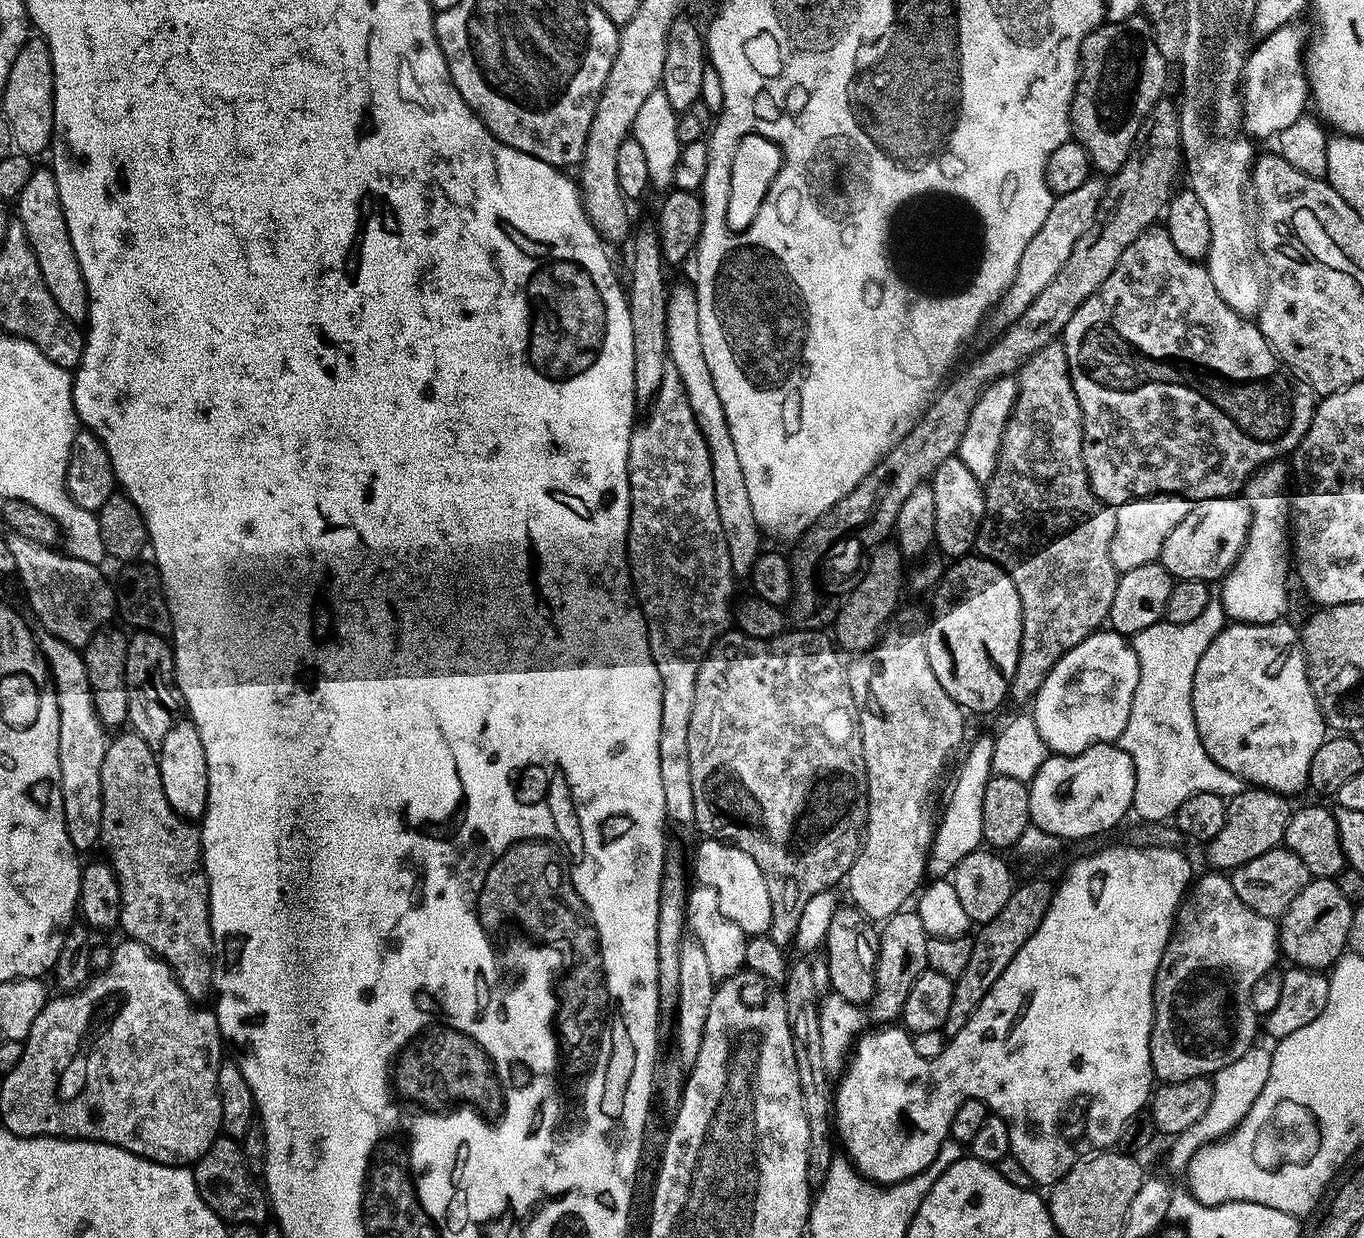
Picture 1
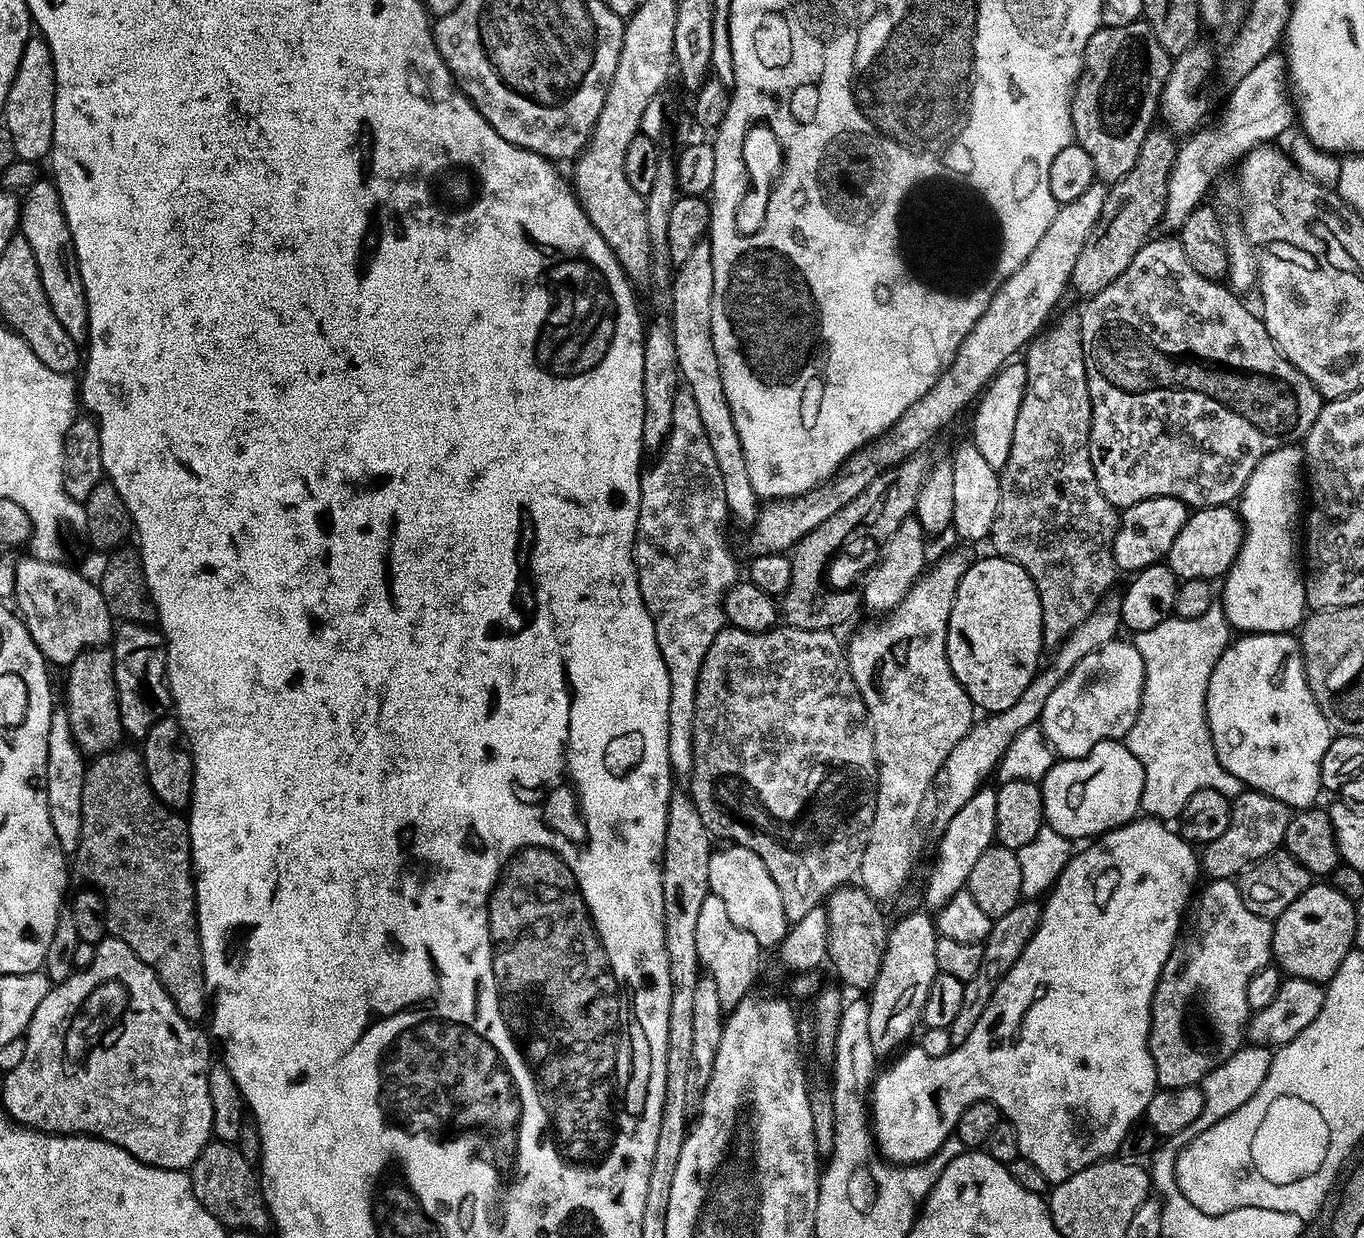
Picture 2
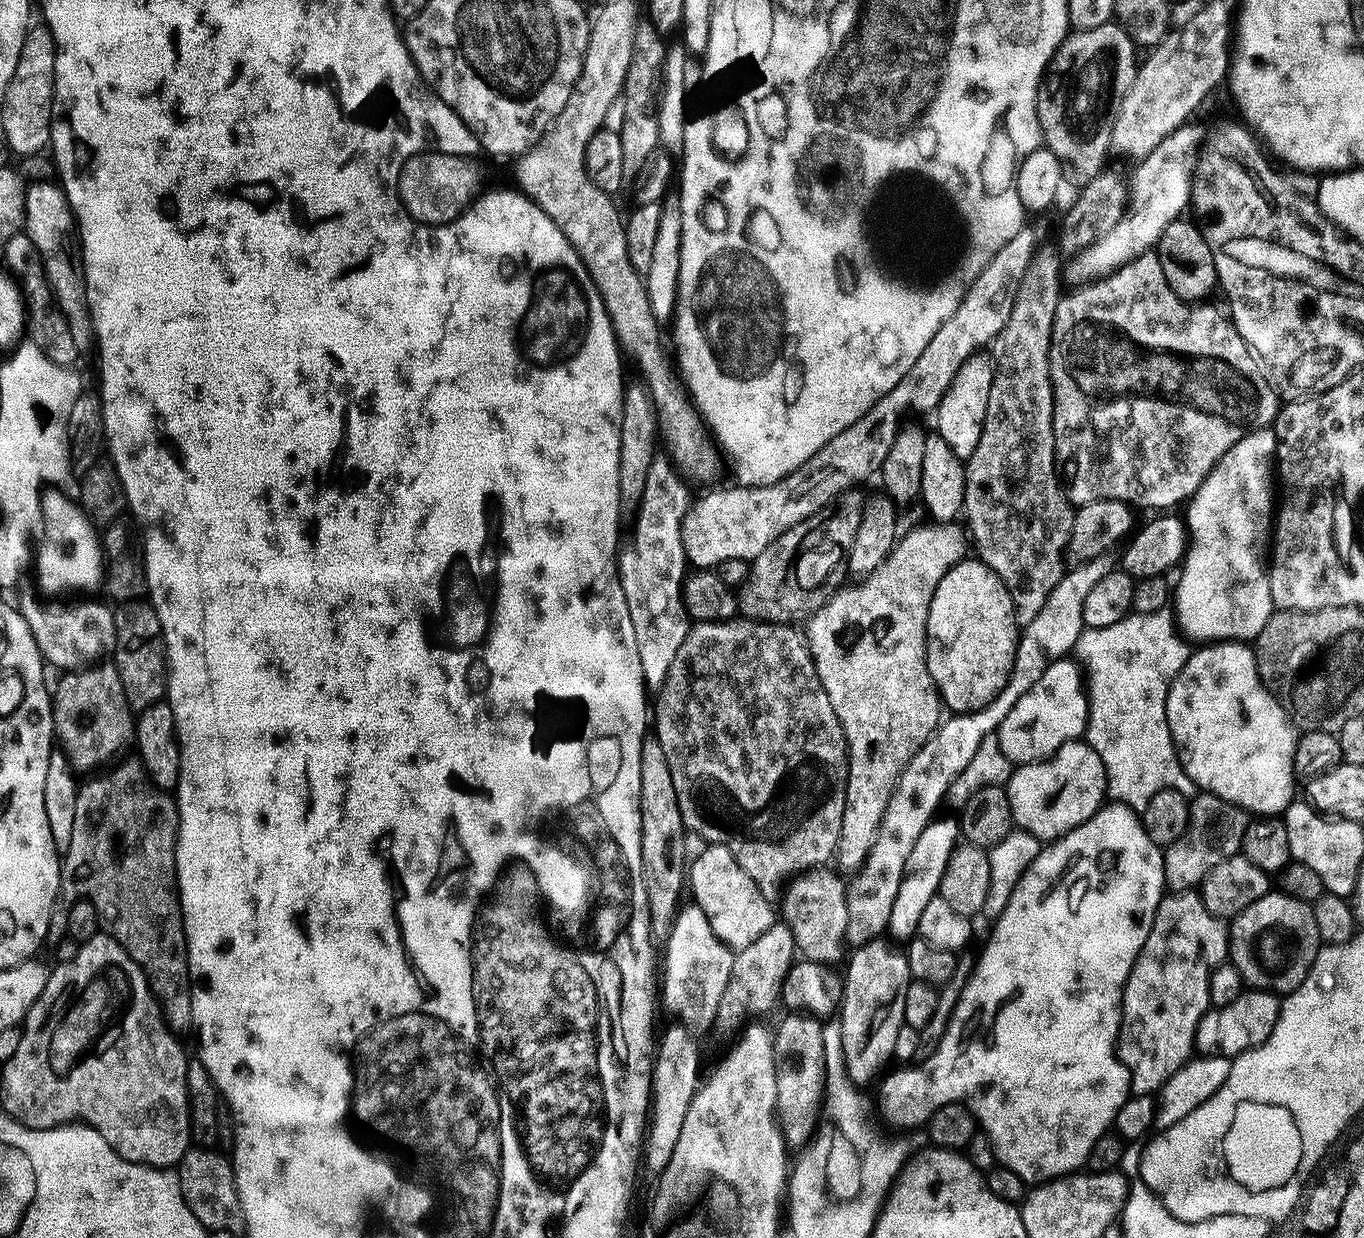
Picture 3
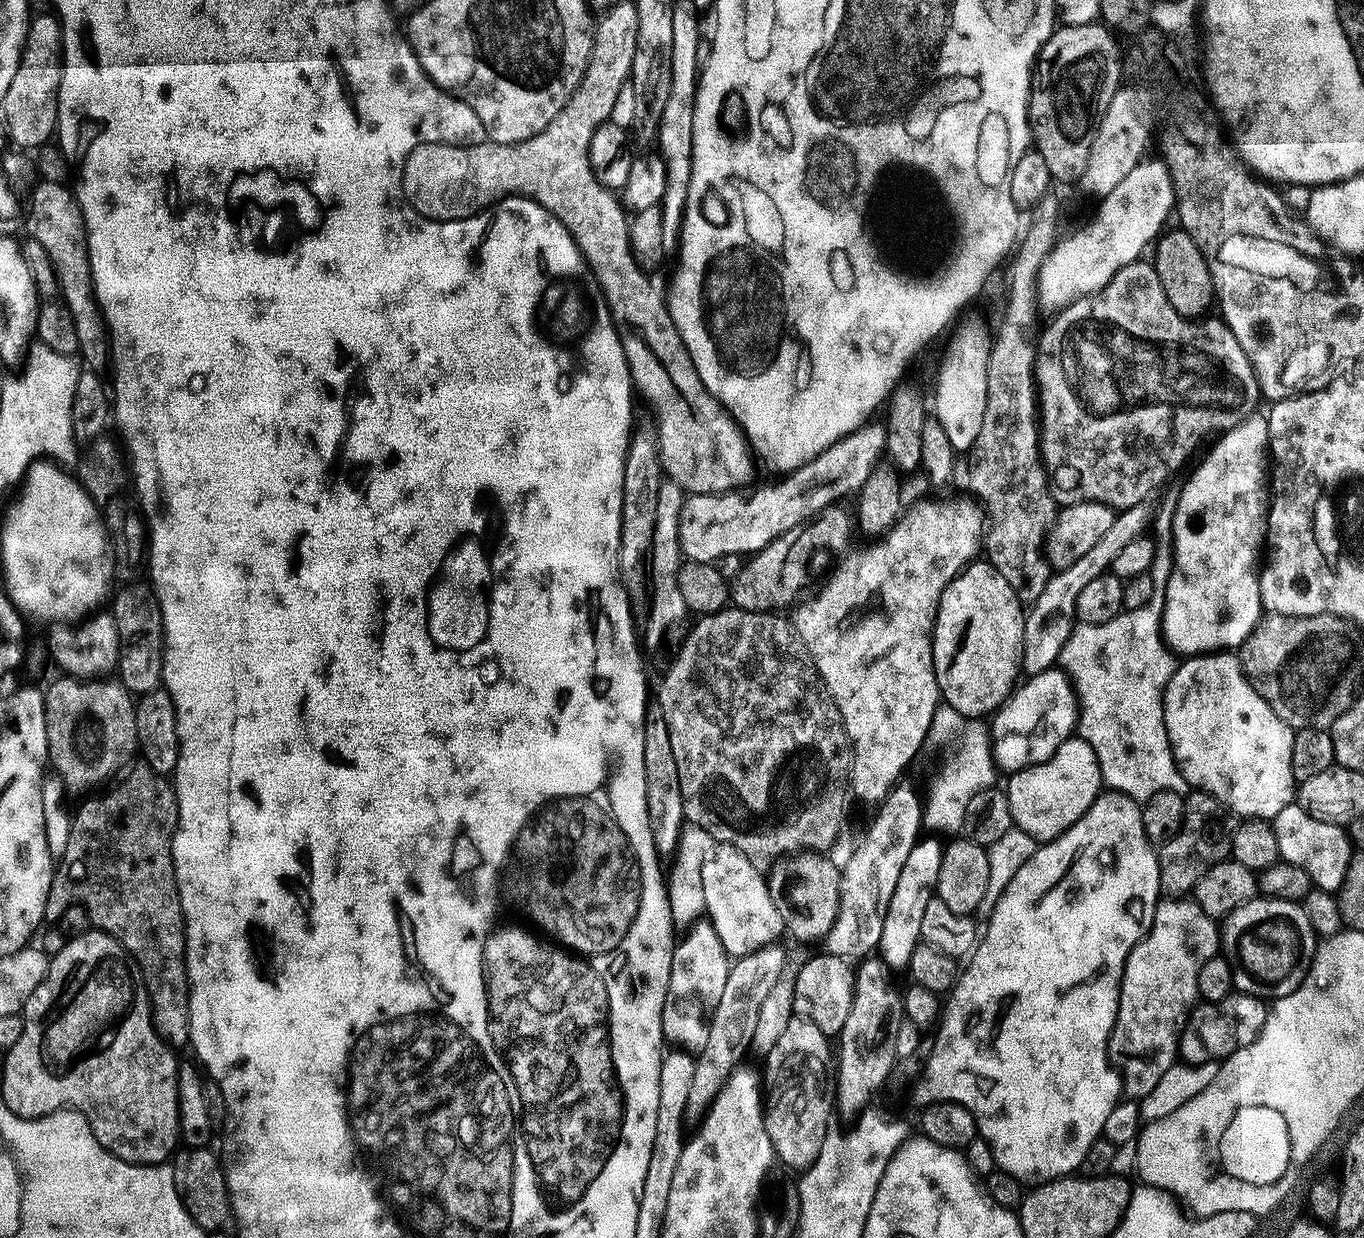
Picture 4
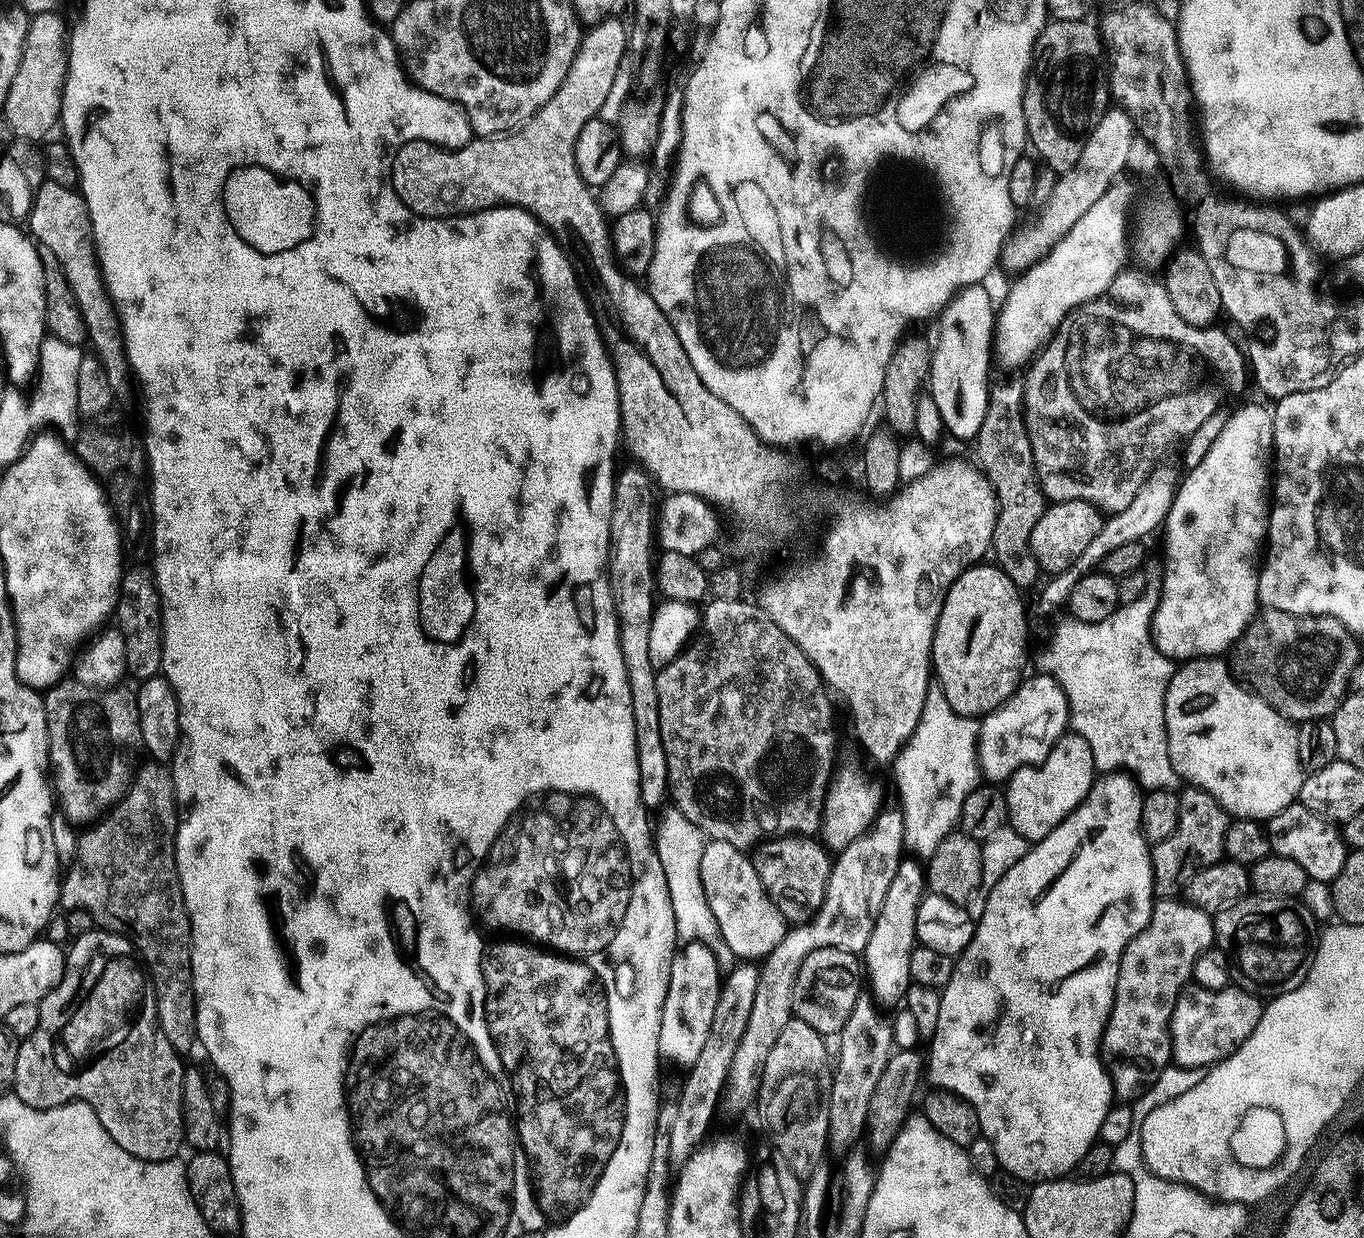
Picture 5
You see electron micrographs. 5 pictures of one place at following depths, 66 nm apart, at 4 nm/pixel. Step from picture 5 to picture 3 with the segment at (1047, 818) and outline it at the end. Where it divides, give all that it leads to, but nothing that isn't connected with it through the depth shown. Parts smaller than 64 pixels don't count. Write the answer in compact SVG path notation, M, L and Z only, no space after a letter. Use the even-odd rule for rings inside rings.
M1068 742L1059 754L1053 754L1043 762L1027 765L1026 770L1016 770L1012 781L1006 784L1013 823L1022 830L1037 836L1041 842L1067 837L1068 833L1082 826L1102 807L1106 800L1106 775L1103 762L1093 748L1080 742Z

